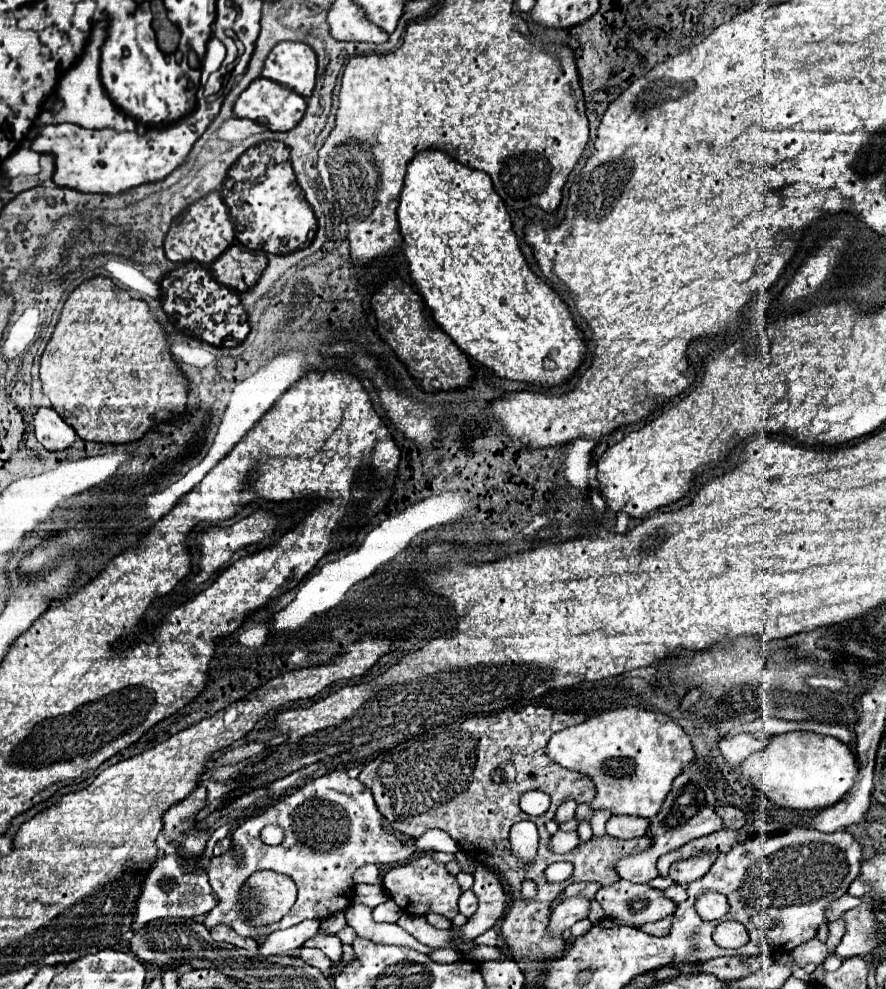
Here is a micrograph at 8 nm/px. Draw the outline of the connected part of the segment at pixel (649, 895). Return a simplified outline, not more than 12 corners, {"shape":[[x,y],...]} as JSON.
{"shape":[[626,880],[600,888],[610,920],[636,928],[676,910],[664,892]]}

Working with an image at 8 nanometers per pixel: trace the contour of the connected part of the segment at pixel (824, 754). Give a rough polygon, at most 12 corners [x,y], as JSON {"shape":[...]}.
{"shape":[[772,736],[740,770],[774,804],[820,810],[858,762],[832,736]]}

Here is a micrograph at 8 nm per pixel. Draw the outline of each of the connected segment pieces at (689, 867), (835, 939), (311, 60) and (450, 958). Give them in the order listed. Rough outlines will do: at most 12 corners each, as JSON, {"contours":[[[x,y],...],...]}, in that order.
{"contours":[[[696,856],[672,864],[670,878],[690,884],[702,878],[716,856]],[[836,920],[828,926],[828,956],[840,944],[844,934],[844,920]],[[280,42],[262,76],[308,98],[316,84],[316,52]],[[440,948],[430,958],[436,962],[454,962],[456,950]]]}

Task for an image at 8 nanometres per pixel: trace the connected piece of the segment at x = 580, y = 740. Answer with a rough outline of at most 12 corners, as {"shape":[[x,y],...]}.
{"shape":[[628,706],[556,732],[590,808],[654,818],[694,762],[668,714]]}

